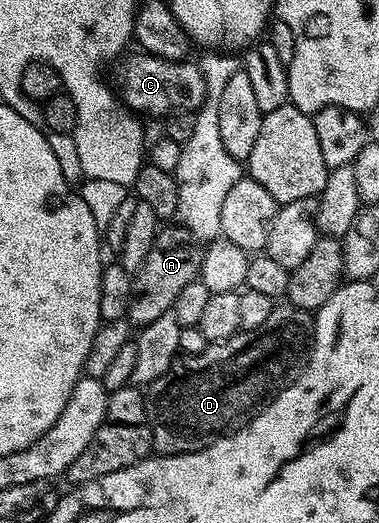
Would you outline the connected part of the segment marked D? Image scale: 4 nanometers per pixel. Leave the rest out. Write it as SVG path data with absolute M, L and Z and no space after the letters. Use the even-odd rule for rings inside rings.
M290 306L276 307L273 314L257 330L240 330L233 338L208 344L201 354L180 354L151 384L146 385L147 424L151 427L151 447L156 453L172 456L196 452L223 436L230 436L247 425L254 416L271 403L281 390L297 379L307 357L311 355L315 322L312 313Z

